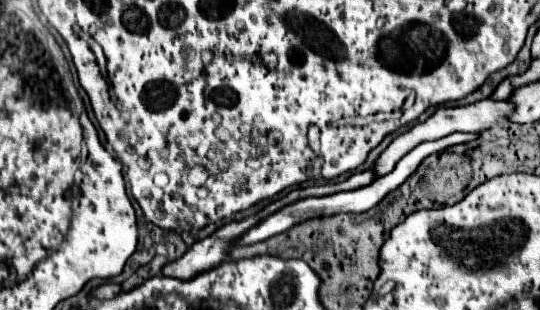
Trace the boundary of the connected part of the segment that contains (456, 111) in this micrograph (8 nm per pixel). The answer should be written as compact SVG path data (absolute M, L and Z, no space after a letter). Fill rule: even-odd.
M479 100L479 102L473 102L469 106L451 106L451 108L439 108L431 118L427 118L425 122L419 122L417 126L413 126L409 132L397 136L389 146L387 150L377 158L375 162L375 172L377 176L383 176L387 172L393 170L395 162L407 154L413 146L425 142L425 140L437 140L437 138L443 138L447 134L453 134L453 132L473 132L473 134L479 134L487 128L491 128L493 124L497 124L499 120L505 120L507 114L511 114L511 104L509 102L495 102L495 100Z

